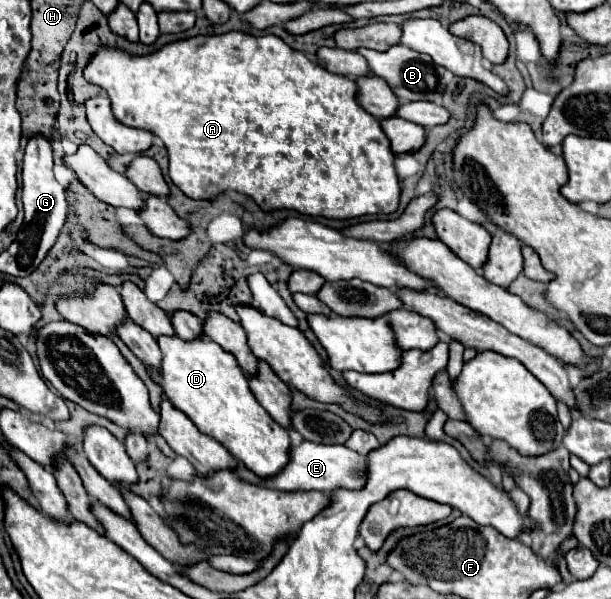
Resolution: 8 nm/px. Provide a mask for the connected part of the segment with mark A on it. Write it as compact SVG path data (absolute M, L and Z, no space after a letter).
M230 31L224 35L196 35L180 41L172 41L162 45L158 51L148 55L128 55L128 51L118 47L98 47L96 57L92 57L84 69L86 81L106 89L112 101L114 117L130 127L146 129L160 137L168 149L170 157L170 179L192 199L212 199L222 191L234 189L252 197L264 211L270 209L294 209L312 217L328 217L328 219L350 219L362 215L376 213L392 213L398 207L400 183L394 171L394 153L390 151L390 143L380 127L380 123L366 113L354 99L356 83L344 75L328 73L318 63L312 63L304 53L288 47L278 35L250 35L244 31Z

